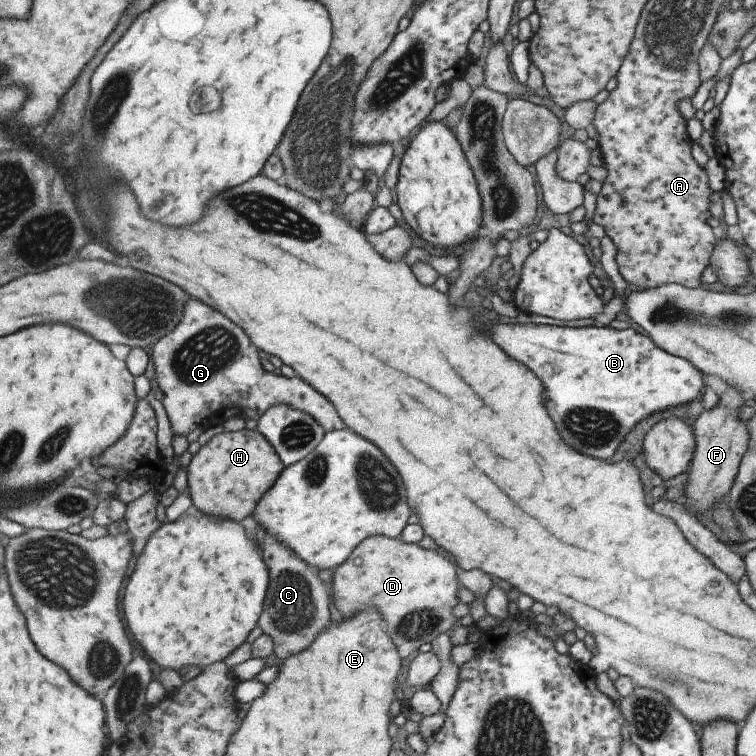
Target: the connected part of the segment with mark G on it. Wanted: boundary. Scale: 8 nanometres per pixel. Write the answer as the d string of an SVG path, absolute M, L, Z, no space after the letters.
M189 298L187 304L183 303L178 323L154 342L150 355L154 364L155 382L163 394L161 404L169 421L172 438L187 436L195 428L205 429L213 424L222 424L231 417L257 420L273 405L287 405L307 413L319 423L325 433L345 428L333 405L322 394L301 380L301 377L288 378L265 371L259 363L257 348L249 342L245 332L239 326L231 324L223 314L211 310L205 304L199 304L193 298Z

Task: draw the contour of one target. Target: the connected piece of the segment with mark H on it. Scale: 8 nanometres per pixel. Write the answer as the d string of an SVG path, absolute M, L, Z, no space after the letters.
M243 428L240 431L216 434L200 446L186 466L186 490L191 498L191 509L199 510L207 516L219 516L239 522L251 514L260 496L275 482L283 467L274 448L256 430Z

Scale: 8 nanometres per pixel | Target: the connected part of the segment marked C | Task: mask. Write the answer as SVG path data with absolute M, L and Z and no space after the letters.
M269 537L261 546L263 564L267 564L269 582L256 626L273 641L275 656L286 659L305 650L315 636L329 624L329 590L316 572L299 560L284 544Z

